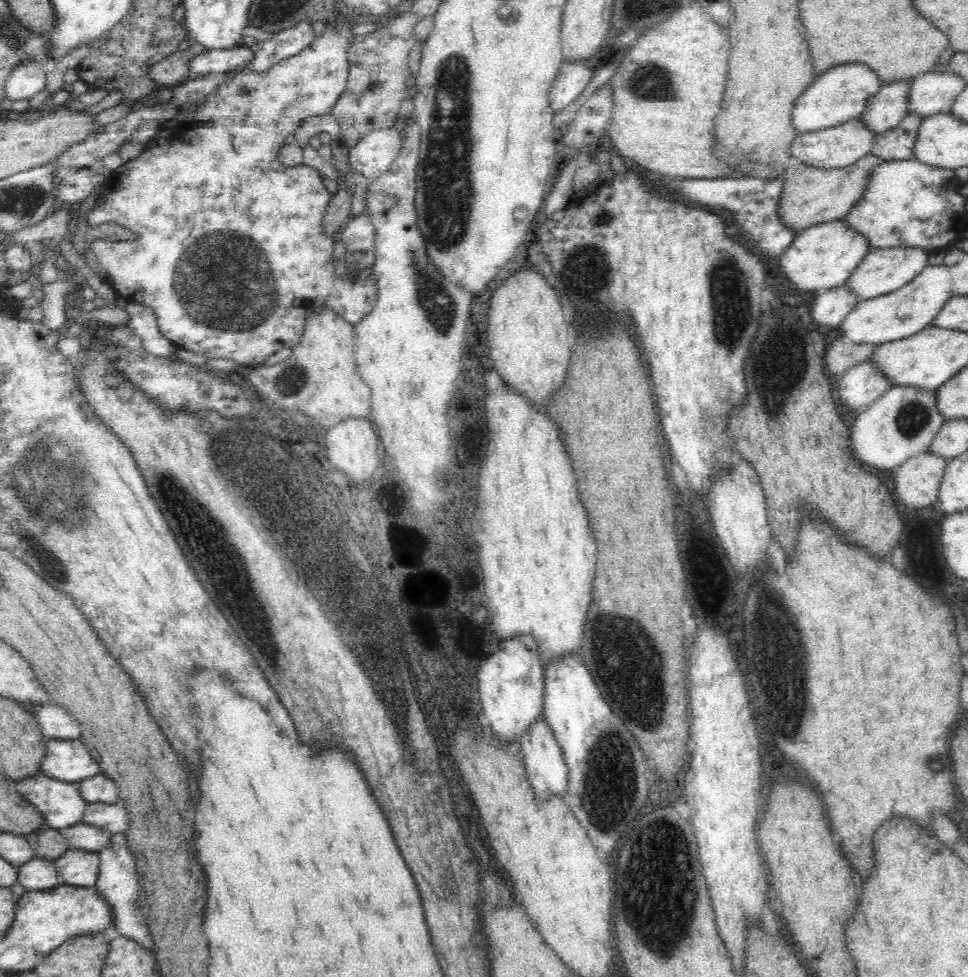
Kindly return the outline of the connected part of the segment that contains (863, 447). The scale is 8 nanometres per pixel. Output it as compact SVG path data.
M892 385L880 398L856 414L851 428L851 449L864 465L878 470L894 470L909 458L928 451L945 423L936 405L936 389L906 385Z

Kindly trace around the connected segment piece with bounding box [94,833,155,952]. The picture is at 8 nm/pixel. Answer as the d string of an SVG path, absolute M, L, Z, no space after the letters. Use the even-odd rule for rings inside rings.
M116 833L110 838L110 843L99 852L99 871L95 884L98 894L109 904L114 930L122 936L135 940L146 950L153 952L153 940L146 922L146 917L141 912L140 879L136 873L133 854L127 848L125 833Z

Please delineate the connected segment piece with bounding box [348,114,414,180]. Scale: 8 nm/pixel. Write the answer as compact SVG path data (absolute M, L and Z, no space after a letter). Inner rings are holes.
M412 114L402 126L377 128L366 133L349 148L348 164L364 175L367 180L378 178L388 172L392 161L398 156L402 144L402 132L408 126Z

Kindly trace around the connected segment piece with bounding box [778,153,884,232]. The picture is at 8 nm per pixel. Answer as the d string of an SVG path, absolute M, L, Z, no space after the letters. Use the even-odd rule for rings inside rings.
M868 153L846 168L823 170L807 166L806 163L798 164L796 170L789 170L783 180L782 194L778 200L780 221L786 227L800 232L820 223L842 219L850 212L850 208L862 198L862 194L866 192L871 173L880 167L882 162L884 162L882 157Z

